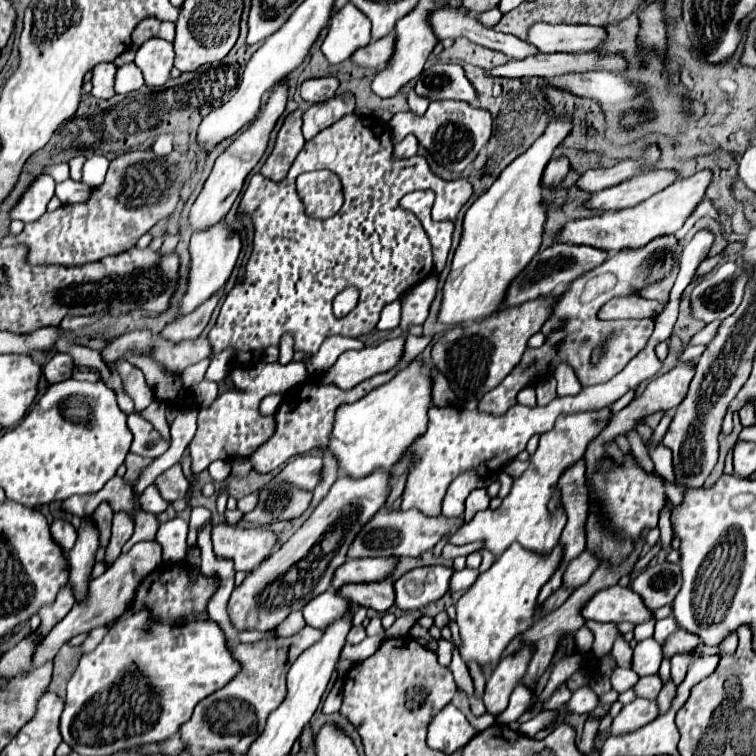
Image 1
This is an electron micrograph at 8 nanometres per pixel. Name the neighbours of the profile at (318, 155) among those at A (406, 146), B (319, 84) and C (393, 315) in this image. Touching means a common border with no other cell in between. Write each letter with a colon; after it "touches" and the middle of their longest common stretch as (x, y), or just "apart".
A: touches (400, 158)
B: apart
C: touches (382, 308)

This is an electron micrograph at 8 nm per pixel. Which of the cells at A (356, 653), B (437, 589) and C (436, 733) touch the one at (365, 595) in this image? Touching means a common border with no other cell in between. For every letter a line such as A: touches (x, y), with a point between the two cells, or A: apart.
A: apart
B: touches (394, 592)
C: apart

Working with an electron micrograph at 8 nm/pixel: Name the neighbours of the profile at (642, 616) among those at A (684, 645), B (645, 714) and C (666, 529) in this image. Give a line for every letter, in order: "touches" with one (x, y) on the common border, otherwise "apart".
A: apart
B: apart
C: apart

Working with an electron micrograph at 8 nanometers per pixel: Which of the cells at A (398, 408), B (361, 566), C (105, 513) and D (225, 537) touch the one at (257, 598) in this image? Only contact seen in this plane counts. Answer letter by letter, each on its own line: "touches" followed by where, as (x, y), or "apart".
A: touches (365, 475)
B: touches (335, 571)
C: apart
D: touches (261, 561)

